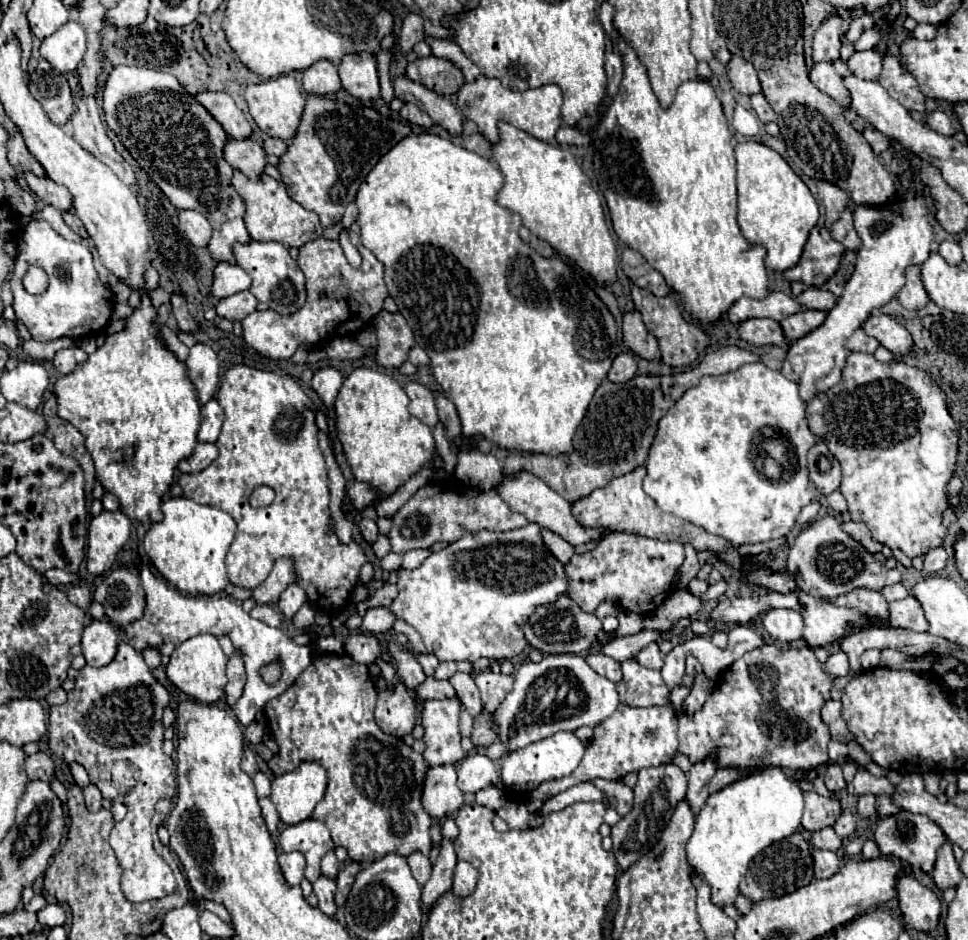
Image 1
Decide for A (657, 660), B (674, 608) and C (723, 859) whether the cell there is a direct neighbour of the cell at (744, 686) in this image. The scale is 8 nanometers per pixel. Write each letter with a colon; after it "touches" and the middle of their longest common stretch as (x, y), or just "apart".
A: apart
B: apart
C: touches (771, 766)

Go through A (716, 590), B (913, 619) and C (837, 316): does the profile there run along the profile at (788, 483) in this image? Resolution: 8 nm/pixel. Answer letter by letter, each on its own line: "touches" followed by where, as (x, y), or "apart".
A: apart
B: apart
C: touches (795, 383)

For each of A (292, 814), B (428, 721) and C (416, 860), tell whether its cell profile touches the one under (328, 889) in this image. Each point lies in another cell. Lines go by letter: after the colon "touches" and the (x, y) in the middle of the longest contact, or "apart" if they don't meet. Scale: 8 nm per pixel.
A: apart
B: apart
C: apart

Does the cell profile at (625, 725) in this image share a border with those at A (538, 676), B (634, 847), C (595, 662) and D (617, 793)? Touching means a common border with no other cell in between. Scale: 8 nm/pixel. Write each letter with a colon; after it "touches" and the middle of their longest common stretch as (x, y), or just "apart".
A: touches (607, 717)
B: touches (654, 766)
C: apart
D: touches (607, 779)

